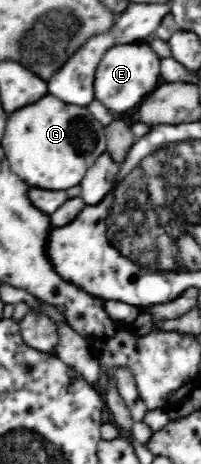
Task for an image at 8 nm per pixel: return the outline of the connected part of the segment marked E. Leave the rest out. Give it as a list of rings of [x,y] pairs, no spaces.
[[[144,42],[113,46],[104,53],[100,66],[96,70],[94,79],[96,100],[100,100],[113,112],[126,112],[129,108],[138,106],[142,98],[158,86],[162,58],[156,56],[149,43],[146,43],[148,46],[142,44]]]

